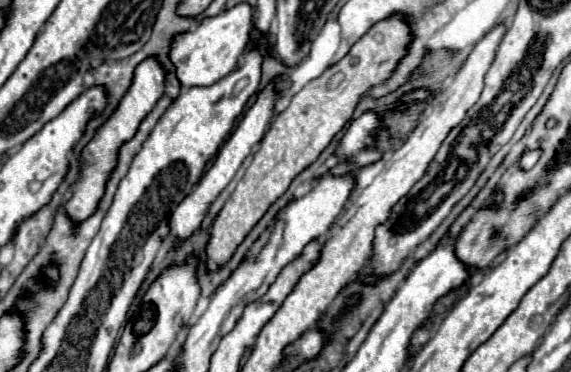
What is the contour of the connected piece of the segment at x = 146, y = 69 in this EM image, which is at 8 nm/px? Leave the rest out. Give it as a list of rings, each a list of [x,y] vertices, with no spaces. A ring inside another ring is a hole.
[[[148,56],[146,60],[142,60],[136,66],[132,84],[130,84],[128,92],[122,96],[122,100],[118,102],[112,116],[96,130],[94,138],[84,146],[84,150],[80,154],[80,166],[82,166],[80,168],[80,178],[74,182],[72,196],[62,202],[62,210],[70,218],[72,224],[80,224],[80,222],[84,222],[86,218],[90,218],[96,212],[96,208],[98,208],[98,204],[100,204],[100,200],[104,196],[106,182],[110,180],[110,176],[112,176],[112,172],[114,172],[114,168],[118,164],[120,146],[124,142],[128,142],[136,134],[142,120],[148,116],[148,112],[162,98],[164,88],[166,88],[166,70],[154,56]]]

